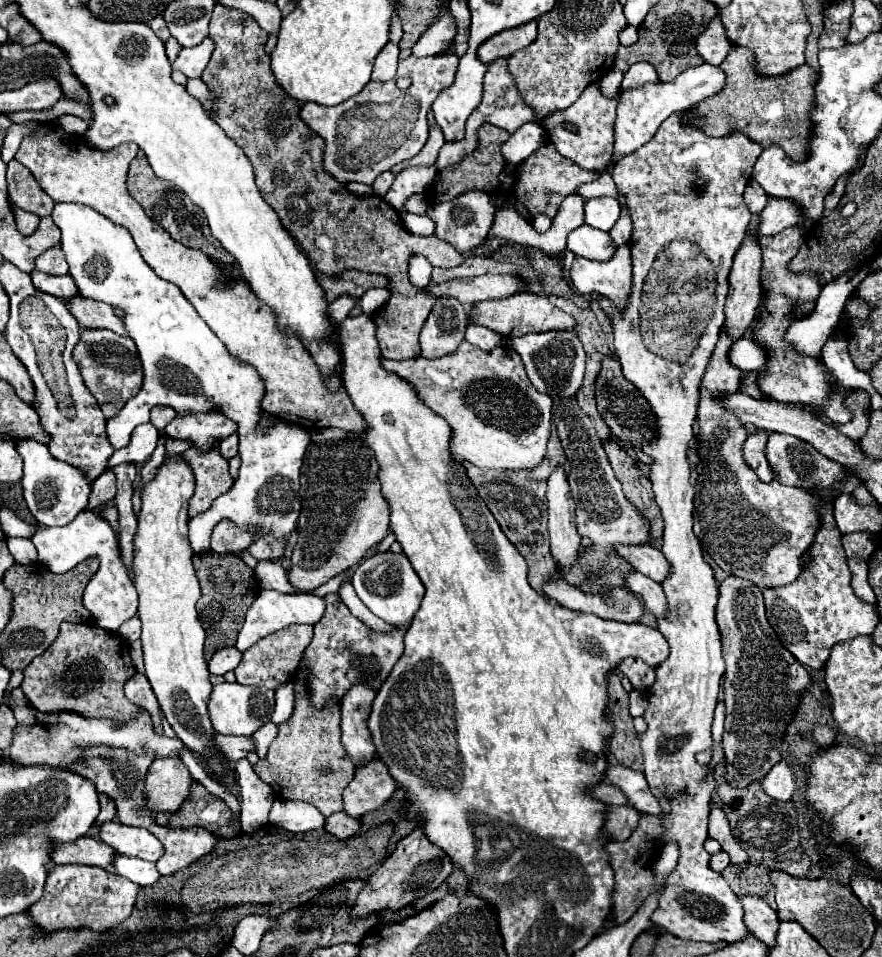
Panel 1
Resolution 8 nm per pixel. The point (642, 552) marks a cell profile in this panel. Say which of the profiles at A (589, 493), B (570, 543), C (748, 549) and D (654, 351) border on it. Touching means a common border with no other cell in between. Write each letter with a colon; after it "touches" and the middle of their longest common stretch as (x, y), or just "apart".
A: touches (624, 555)
B: apart
C: apart
D: touches (668, 562)

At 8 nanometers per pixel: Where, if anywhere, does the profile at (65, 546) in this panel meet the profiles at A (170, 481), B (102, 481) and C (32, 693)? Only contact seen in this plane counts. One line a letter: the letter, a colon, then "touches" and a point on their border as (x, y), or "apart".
A: touches (137, 594)
B: touches (93, 508)
C: touches (106, 630)

